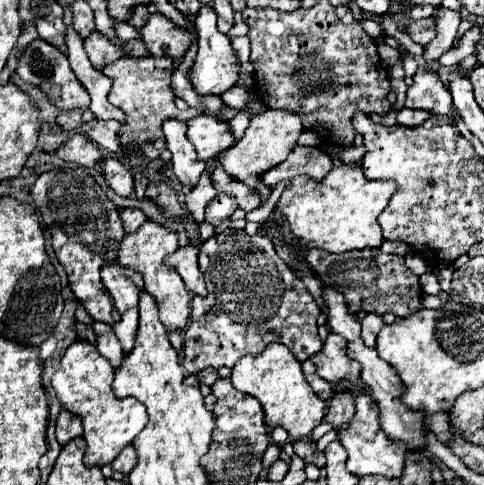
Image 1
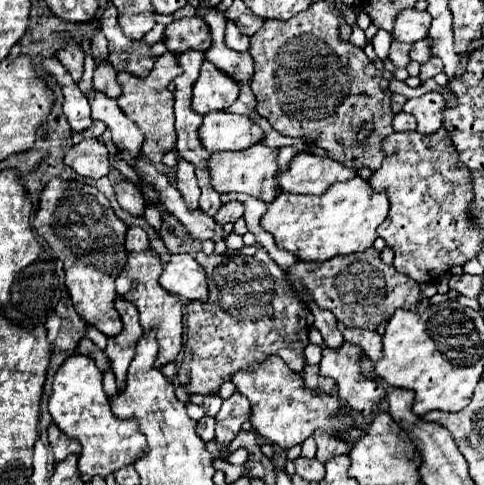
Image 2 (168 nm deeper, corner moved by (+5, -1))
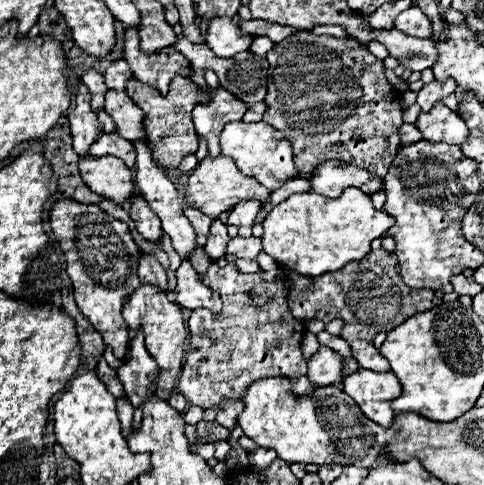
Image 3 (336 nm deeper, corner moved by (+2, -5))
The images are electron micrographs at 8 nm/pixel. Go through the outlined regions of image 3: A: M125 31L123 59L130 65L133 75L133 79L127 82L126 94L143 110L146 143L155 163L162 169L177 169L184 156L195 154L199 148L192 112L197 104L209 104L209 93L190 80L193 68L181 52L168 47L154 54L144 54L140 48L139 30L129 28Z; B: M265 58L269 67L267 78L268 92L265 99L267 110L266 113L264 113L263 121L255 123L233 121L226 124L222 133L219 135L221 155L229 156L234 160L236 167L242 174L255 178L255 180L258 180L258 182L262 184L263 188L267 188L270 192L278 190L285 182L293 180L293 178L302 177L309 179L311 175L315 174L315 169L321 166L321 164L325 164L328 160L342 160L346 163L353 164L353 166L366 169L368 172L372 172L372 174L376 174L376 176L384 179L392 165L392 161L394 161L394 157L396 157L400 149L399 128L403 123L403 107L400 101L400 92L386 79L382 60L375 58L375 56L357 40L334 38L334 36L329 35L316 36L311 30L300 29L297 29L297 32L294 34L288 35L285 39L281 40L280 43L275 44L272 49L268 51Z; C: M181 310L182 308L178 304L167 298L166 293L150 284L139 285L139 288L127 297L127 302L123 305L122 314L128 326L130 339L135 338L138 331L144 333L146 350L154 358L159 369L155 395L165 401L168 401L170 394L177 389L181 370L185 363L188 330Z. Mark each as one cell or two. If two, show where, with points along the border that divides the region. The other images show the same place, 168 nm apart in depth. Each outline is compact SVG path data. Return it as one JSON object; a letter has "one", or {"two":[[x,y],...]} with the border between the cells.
{"A":{"two":[[189,77],[178,74],[170,82],[169,89],[165,95],[155,87],[133,79]]},"B":{"two":[[262,121],[281,131],[291,143],[293,161],[299,176]]},"C":"one"}

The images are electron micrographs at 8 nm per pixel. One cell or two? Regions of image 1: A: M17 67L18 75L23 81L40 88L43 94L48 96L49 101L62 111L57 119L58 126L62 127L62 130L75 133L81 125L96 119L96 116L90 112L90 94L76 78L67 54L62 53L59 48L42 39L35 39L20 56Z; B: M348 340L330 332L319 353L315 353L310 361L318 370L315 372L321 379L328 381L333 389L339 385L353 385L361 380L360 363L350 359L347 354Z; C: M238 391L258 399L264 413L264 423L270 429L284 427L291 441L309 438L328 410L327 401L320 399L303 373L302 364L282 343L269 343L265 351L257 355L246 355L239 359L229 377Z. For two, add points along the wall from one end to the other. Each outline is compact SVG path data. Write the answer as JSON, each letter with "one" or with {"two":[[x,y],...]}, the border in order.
{"A":{"two":[[89,110],[73,109],[62,111]]},"B":"one","C":"one"}

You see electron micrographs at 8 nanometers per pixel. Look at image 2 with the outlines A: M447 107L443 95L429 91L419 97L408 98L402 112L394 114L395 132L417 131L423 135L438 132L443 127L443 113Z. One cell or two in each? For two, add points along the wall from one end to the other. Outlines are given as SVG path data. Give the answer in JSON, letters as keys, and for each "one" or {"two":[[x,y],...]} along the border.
{"A":{"two":[[402,111],[409,113],[414,118],[416,130]]}}

